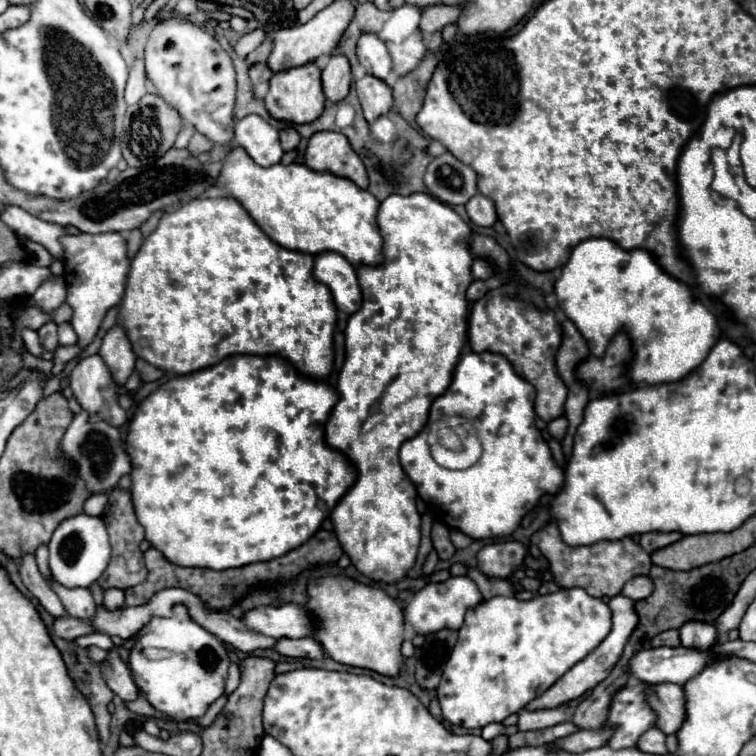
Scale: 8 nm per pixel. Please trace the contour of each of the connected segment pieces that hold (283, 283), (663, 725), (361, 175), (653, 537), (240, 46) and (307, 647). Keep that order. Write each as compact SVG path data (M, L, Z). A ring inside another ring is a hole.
M197 197L197 199L191 199L189 203L179 205L173 211L163 213L163 217L159 219L157 229L143 241L141 249L137 251L137 255L131 261L131 269L129 269L127 285L125 285L125 297L123 297L123 303L121 303L119 313L117 313L117 321L125 329L135 355L139 359L147 361L149 365L157 367L157 369L173 371L177 375L187 375L187 373L193 373L193 371L199 371L199 369L215 365L227 355L237 355L237 353L261 356L283 355L299 371L303 371L303 365L305 365L305 373L301 373L301 375L307 375L309 379L325 379L331 373L331 367L333 367L333 327L335 327L335 317L337 317L337 313L335 313L335 303L333 303L329 287L323 285L323 283L317 283L315 277L313 277L313 255L307 255L307 253L301 253L301 251L289 251L289 249L277 245L275 241L271 241L255 225L255 221L241 207L241 203L231 199L231 197L217 197L217 199ZM139 337L147 337L149 347L145 347L145 349L139 347Z
M663 683L649 689L649 703L657 711L657 727L665 733L677 733L685 723L685 693L681 685Z
M317 131L311 135L305 149L305 165L315 171L329 171L347 177L361 189L367 189L367 171L359 155L353 151L349 139L337 131Z
M651 531L651 533L643 533L639 543L647 553L653 553L657 549L663 549L675 541L679 541L683 535L681 533L659 533L659 531Z
M255 29L255 31L251 31L251 33L247 33L247 35L243 35L239 41L237 41L237 45L235 45L235 51L239 53L239 55L249 55L257 45L261 45L263 43L263 39L265 39L265 33L263 33L263 29Z
M301 637L301 639L277 639L275 651L287 657L311 657L311 659L321 659L323 649L321 643L313 637Z

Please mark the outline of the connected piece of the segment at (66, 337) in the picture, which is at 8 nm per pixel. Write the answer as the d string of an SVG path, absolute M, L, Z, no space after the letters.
M59 323L59 345L75 345L77 333L73 331L71 323Z

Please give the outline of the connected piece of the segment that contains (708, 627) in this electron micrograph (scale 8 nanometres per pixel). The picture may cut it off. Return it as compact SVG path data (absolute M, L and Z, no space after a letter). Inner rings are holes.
M687 621L679 629L679 635L681 635L681 645L683 647L707 649L715 643L715 625L713 623L703 623L703 621ZM697 639L705 639L705 643L697 645Z

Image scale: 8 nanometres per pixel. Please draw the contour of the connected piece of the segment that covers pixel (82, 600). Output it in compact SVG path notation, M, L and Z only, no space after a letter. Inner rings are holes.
M49 577L49 585L51 589L57 593L57 597L61 599L63 607L67 609L67 613L71 617L91 617L95 615L95 601L89 593L89 589L83 589L83 587L63 587L61 583L57 583L53 577Z

